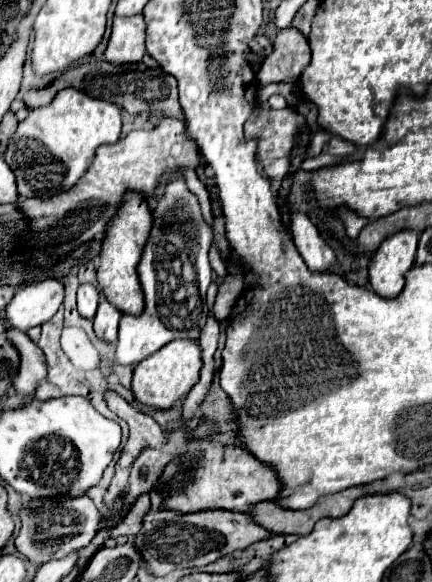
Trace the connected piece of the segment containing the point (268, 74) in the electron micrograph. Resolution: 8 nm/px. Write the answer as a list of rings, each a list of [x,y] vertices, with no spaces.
[[[286,27],[278,33],[274,41],[272,55],[266,57],[258,69],[258,83],[264,87],[274,81],[292,81],[296,83],[302,71],[310,63],[310,47],[306,37],[296,27]]]

